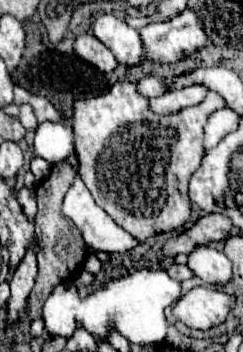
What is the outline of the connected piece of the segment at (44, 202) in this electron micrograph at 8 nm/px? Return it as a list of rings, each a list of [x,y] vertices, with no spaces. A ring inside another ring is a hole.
[[[62,160],[62,162],[52,166],[50,176],[36,188],[38,214],[34,218],[34,226],[36,226],[40,270],[38,270],[38,284],[32,288],[30,298],[28,298],[28,316],[32,320],[42,316],[42,304],[50,296],[52,288],[56,284],[68,280],[86,260],[88,250],[86,250],[86,244],[82,240],[82,234],[78,232],[78,228],[74,228],[74,224],[70,224],[70,220],[66,220],[66,216],[62,216],[62,200],[70,188],[70,184],[74,182],[76,174],[78,174],[78,170],[68,160]]]

